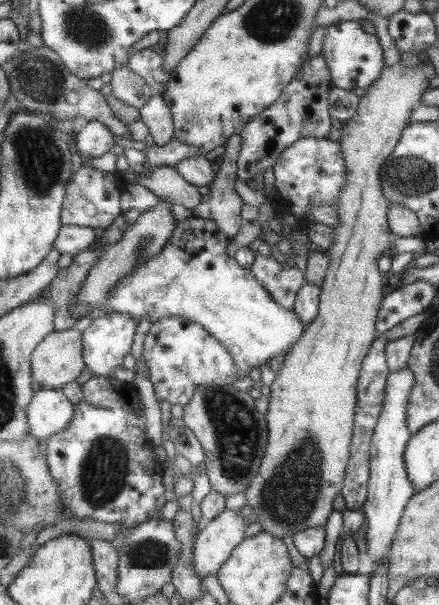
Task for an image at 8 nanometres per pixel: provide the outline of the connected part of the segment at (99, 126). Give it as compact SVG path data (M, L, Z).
M99 120L87 124L75 134L75 146L82 158L104 156L116 146L112 129Z

